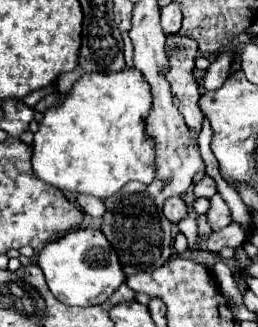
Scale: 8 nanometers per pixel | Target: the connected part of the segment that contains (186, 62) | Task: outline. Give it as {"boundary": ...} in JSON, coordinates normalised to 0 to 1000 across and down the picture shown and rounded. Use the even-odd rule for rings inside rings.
{"boundary":[[[694,98],[647,110],[640,159],[655,177],[655,208],[640,214],[640,239],[663,257],[671,318],[686,318],[694,343],[717,361],[717,379],[748,398],[779,398],[787,343],[771,330],[771,257],[748,232],[756,171],[764,171],[764,128],[733,122],[733,110],[702,110]]]}

